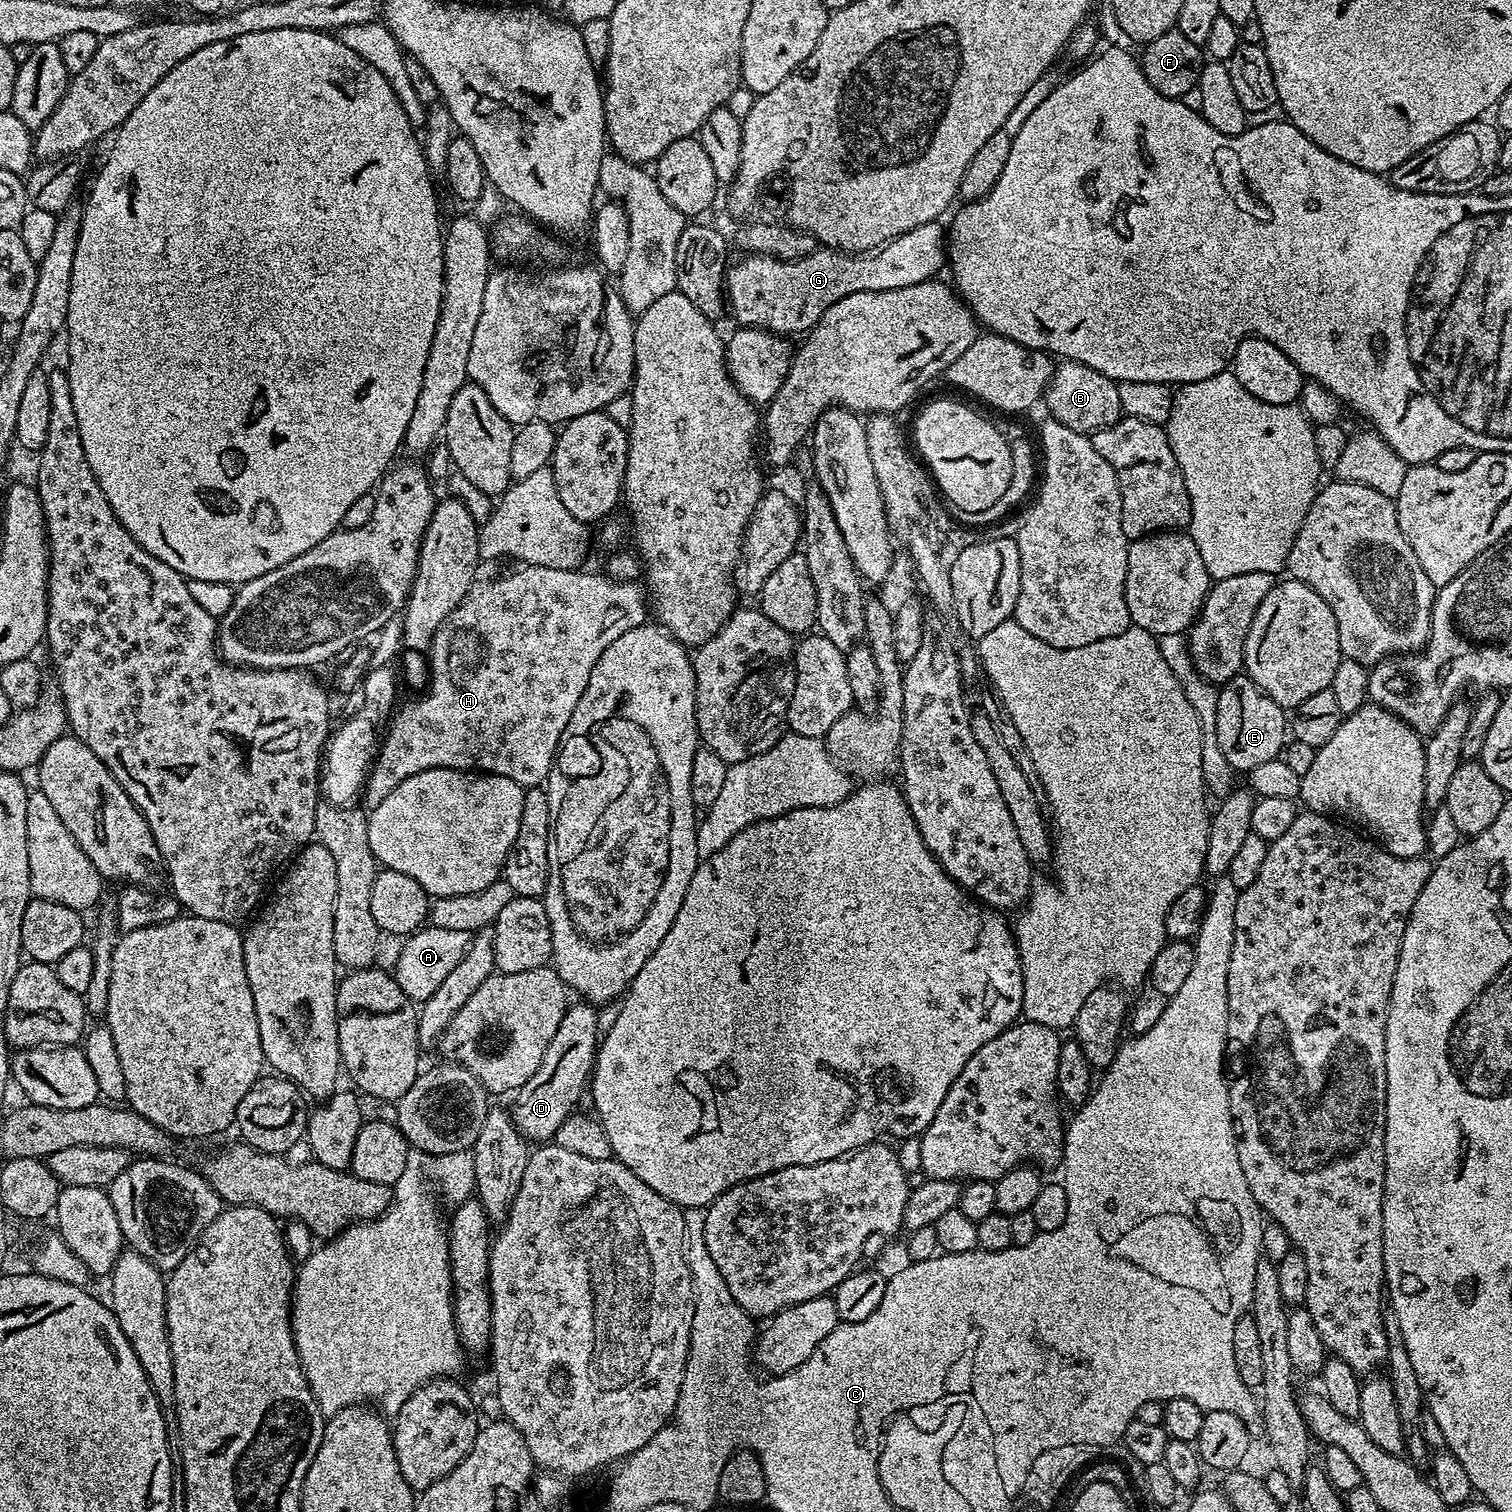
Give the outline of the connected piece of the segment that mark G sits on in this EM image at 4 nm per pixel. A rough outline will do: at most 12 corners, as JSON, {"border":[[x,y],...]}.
{"border":[[946,228],[875,252],[744,254],[726,272],[737,325],[807,333],[834,302],[946,264]]}

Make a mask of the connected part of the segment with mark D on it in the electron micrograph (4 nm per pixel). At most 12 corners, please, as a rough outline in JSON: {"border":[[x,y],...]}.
{"border":[[569,1003],[534,1078],[510,1104],[551,1141],[589,1087],[599,1014]]}

